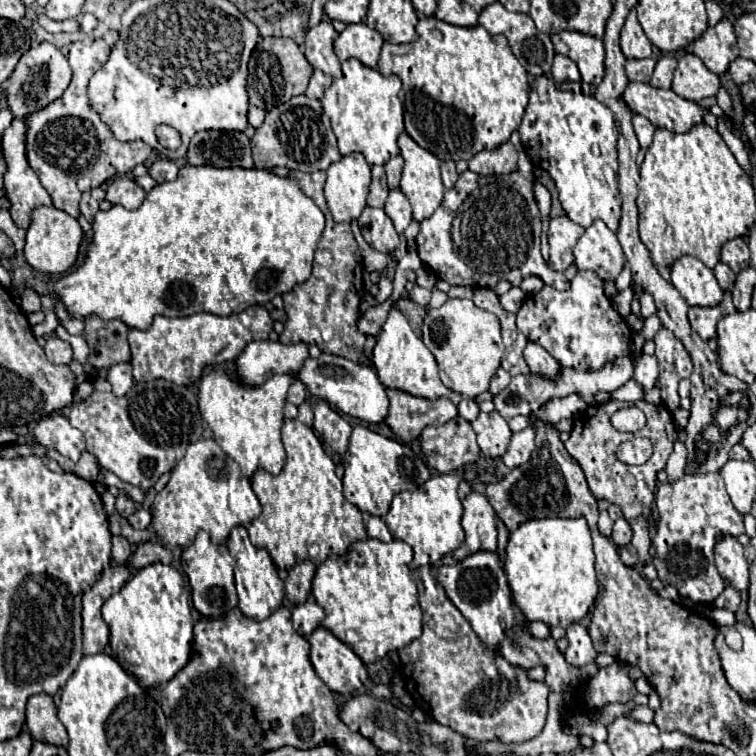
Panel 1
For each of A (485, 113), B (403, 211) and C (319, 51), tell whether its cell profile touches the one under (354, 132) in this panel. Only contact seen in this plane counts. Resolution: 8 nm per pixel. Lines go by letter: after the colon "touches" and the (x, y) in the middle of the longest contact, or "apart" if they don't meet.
A: touches (397, 94)
B: apart
C: touches (341, 71)

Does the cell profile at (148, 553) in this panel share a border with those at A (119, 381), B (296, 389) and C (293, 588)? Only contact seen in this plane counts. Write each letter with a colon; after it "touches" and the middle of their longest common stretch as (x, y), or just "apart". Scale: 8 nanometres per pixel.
A: apart
B: apart
C: apart

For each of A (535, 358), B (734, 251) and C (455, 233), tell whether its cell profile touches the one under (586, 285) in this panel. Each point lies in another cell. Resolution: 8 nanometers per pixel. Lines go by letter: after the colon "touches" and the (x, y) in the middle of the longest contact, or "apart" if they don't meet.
A: touches (546, 350)
B: apart
C: touches (557, 288)

